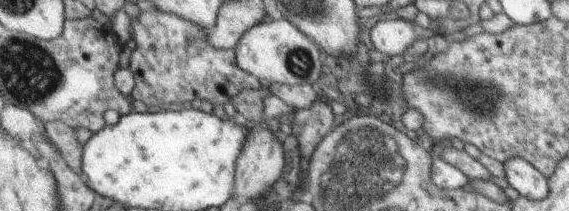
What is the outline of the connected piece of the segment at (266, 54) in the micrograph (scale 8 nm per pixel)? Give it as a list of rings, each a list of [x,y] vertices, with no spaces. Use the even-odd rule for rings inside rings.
[[[285,16],[275,21],[265,20],[249,28],[237,42],[234,52],[239,68],[271,84],[313,85],[325,71],[321,66],[322,55],[319,47]]]

